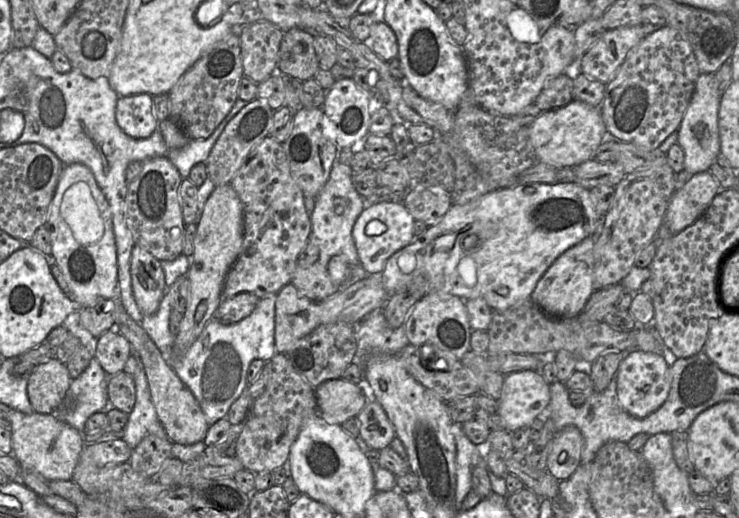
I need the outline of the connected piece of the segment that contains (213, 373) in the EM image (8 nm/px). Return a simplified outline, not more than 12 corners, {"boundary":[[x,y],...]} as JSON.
{"boundary":[[168,291],[142,327],[210,426],[270,361],[276,294],[225,325],[213,317],[181,358]]}

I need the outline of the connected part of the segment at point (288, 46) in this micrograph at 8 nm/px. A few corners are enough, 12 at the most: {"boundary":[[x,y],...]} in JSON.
{"boundary":[[285,31],[278,70],[304,82],[319,68],[314,36]]}

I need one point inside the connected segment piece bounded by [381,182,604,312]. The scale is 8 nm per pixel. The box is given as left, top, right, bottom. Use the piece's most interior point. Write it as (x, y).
(523, 229)

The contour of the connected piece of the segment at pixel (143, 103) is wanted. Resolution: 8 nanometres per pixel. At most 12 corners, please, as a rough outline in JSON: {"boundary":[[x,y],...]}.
{"boundary":[[148,93],[120,96],[122,131],[149,137],[160,122]]}

